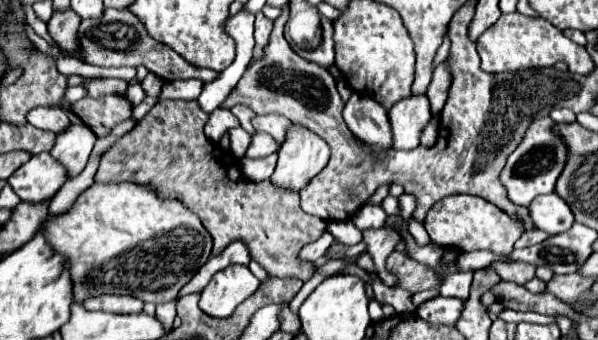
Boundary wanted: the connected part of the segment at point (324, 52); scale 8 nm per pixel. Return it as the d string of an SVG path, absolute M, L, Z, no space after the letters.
M321 17L321 29L323 29L323 39L321 39L321 45L315 49L301 49L295 41L289 41L289 43L291 43L293 51L297 55L301 55L303 59L319 63L323 67L329 67L329 65L333 65L333 39L331 39L333 27L331 27L331 21Z

